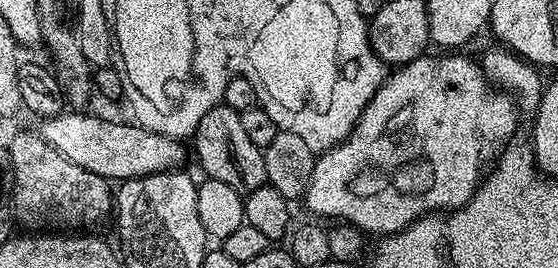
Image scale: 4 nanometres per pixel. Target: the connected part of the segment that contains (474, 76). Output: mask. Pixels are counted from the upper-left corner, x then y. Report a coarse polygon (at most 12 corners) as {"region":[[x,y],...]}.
{"region":[[461,52],[394,69],[303,204],[366,235],[458,210],[517,103]]}

